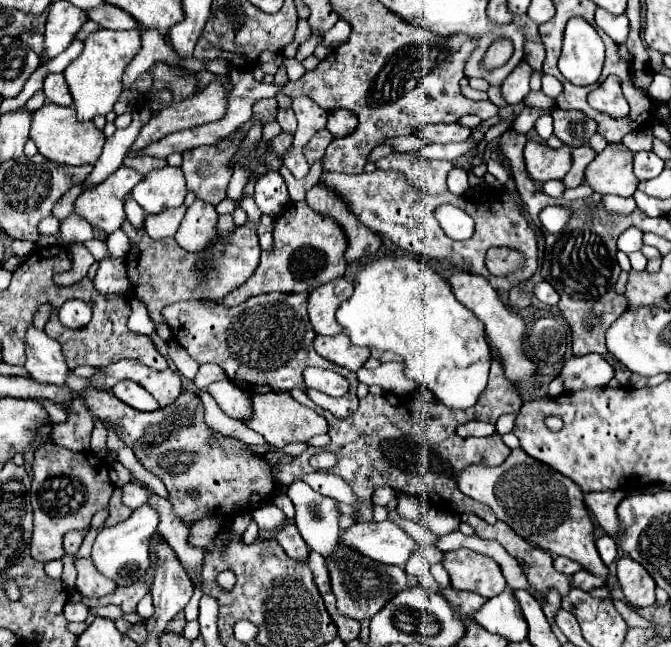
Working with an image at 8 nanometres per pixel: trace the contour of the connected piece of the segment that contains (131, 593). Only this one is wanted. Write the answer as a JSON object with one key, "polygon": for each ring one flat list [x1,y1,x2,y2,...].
{"polygon":[[154,533,152,535,152,541,150,541,150,569,148,573,136,581,136,585,128,585,128,587,116,587,114,593,110,593,108,597,100,597,100,599,88,599,88,597,82,597,82,601,88,605,88,607,98,607,98,605,116,605,120,607,124,613,136,613,136,605,140,603,140,599,150,593,150,587,152,587,152,581,154,581,154,571,156,571,156,561,158,557,154,555,154,543,156,541,164,541,164,537,160,533]]}

